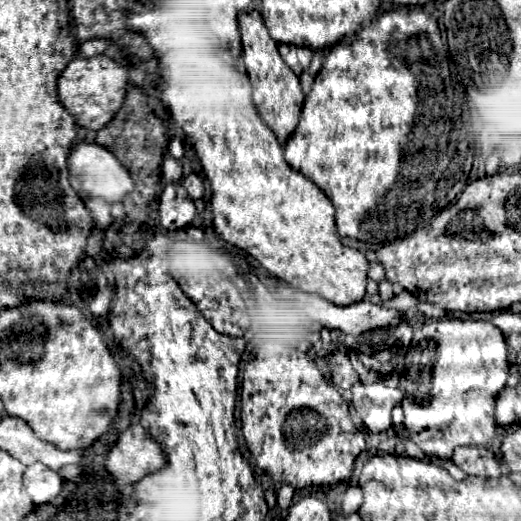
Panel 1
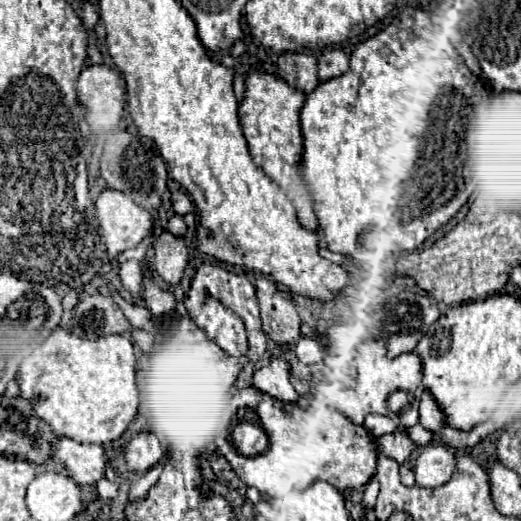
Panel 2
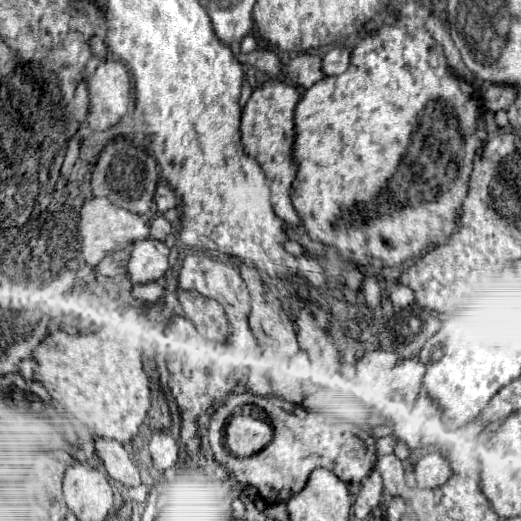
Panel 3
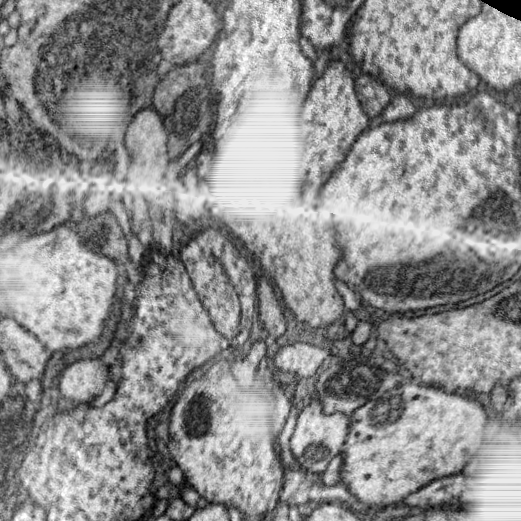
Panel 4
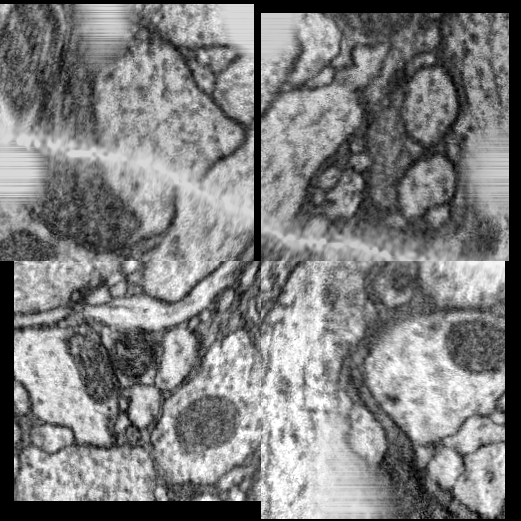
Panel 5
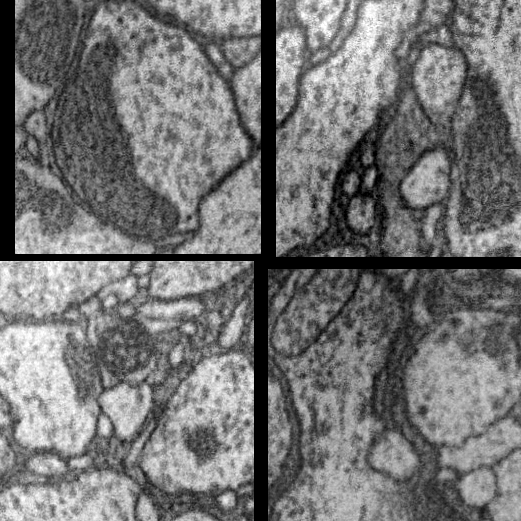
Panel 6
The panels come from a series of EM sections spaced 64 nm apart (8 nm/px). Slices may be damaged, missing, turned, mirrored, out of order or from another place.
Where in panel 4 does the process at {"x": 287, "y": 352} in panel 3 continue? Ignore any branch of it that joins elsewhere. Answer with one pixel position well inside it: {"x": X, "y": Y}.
{"x": 270, "y": 312}

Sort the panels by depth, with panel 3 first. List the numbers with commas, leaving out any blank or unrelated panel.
3, 2, 4, 6, 1, 5

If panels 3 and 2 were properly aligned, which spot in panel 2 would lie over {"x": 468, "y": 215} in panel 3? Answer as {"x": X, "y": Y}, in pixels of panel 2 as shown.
{"x": 481, "y": 210}

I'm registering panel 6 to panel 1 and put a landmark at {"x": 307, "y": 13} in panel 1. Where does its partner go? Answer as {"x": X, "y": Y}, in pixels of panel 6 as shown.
{"x": 228, "y": 4}

